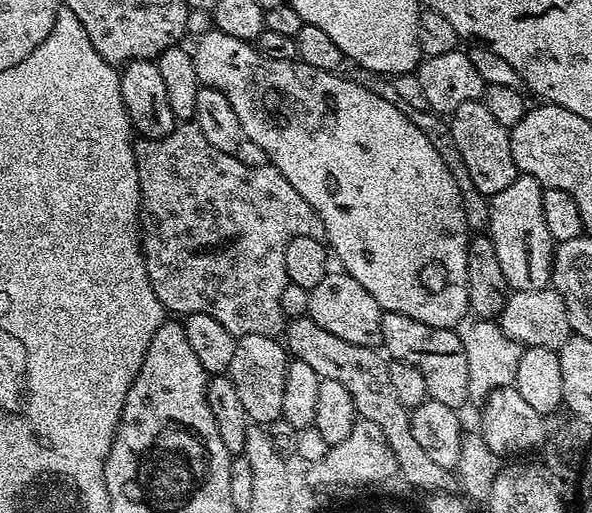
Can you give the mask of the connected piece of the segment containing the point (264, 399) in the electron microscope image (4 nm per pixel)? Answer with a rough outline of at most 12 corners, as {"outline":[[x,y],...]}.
{"outline":[[270,335],[236,338],[230,377],[248,420],[283,414],[289,352]]}

